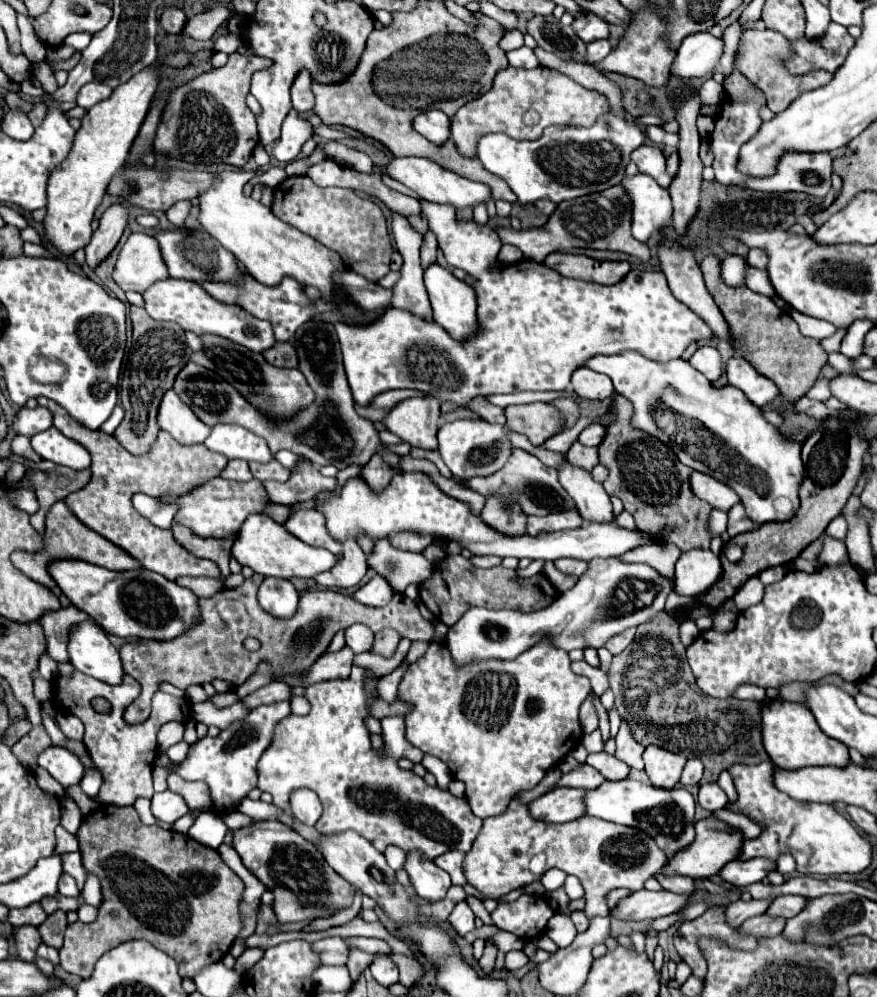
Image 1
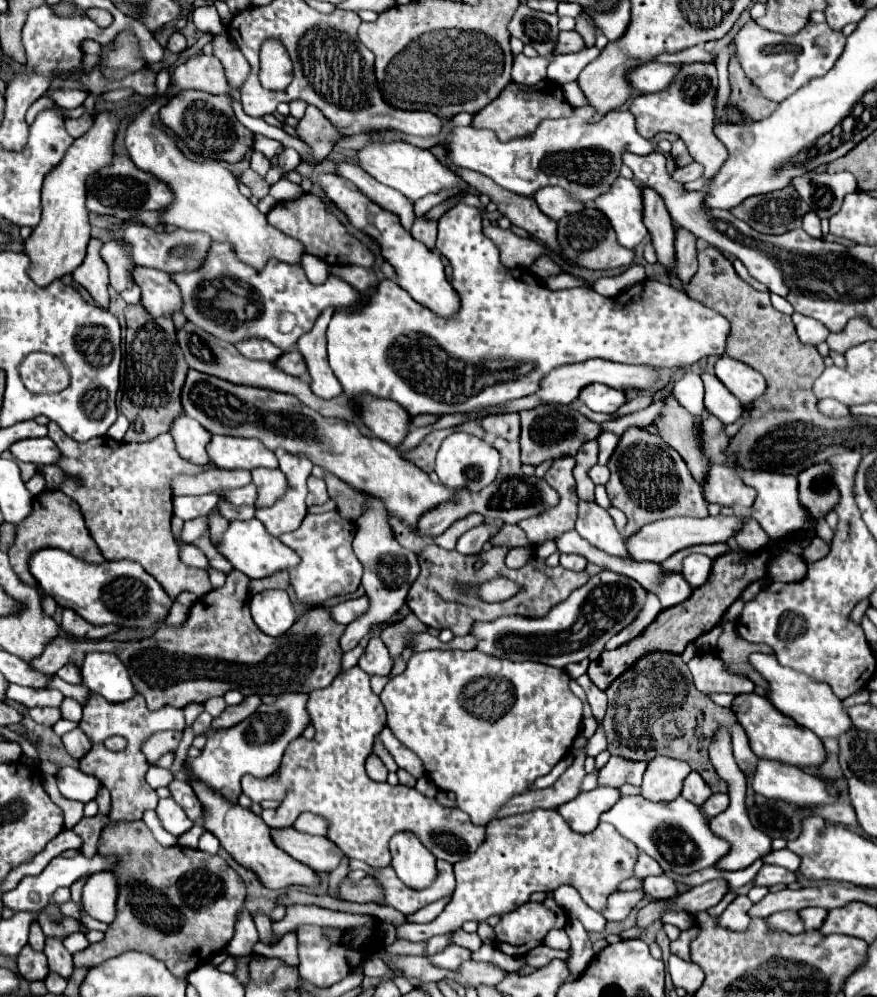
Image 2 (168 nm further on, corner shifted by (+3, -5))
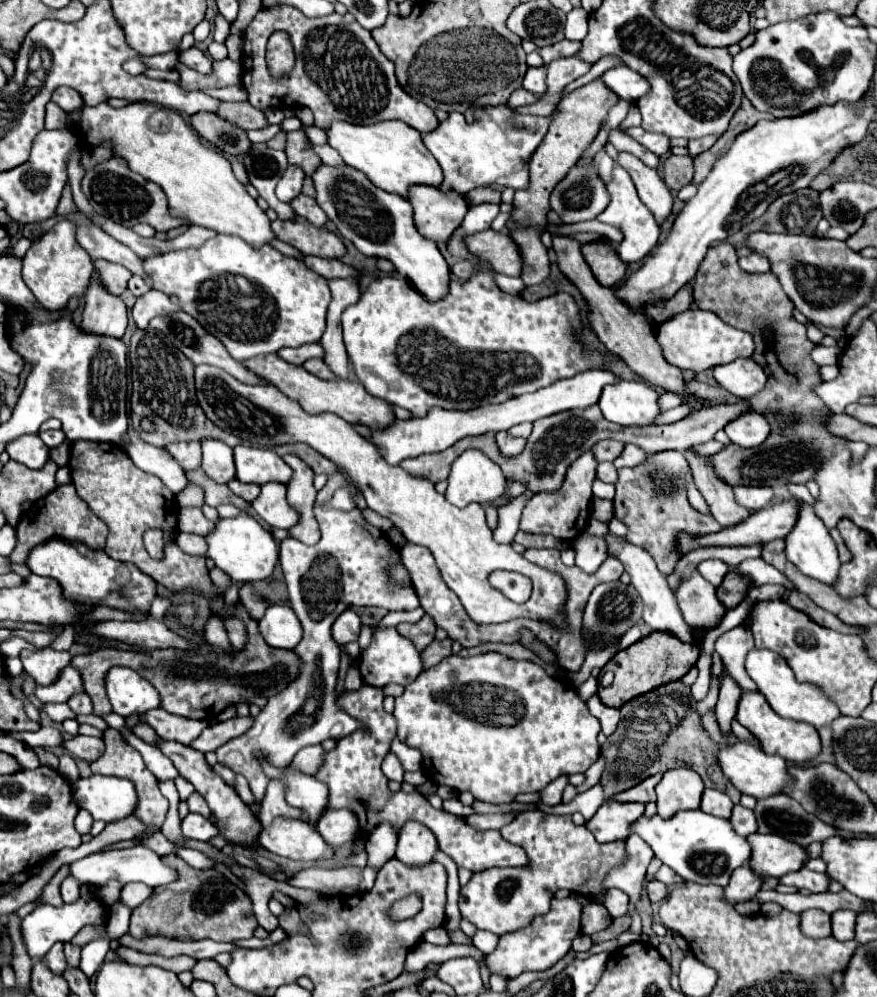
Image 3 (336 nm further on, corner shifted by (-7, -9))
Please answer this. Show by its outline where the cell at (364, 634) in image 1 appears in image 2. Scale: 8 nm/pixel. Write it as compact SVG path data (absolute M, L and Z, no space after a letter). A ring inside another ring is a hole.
M375 636L369 640L365 654L359 658L359 668L369 676L389 676L393 668L393 658L385 646L385 642Z

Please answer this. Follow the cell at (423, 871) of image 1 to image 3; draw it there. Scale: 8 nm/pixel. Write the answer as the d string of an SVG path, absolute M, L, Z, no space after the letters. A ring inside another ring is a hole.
M407 822L399 830L399 842L395 858L401 860L405 866L427 866L433 862L437 852L437 842L431 830L419 822Z

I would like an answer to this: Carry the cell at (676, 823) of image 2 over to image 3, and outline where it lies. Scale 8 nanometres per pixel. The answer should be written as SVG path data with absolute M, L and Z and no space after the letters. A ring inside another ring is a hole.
M681 810L667 820L657 814L651 818L643 814L643 818L637 818L631 824L631 832L639 834L663 864L673 868L681 878L697 884L727 886L731 872L743 866L751 856L747 840L731 830L729 820L705 814L701 810Z

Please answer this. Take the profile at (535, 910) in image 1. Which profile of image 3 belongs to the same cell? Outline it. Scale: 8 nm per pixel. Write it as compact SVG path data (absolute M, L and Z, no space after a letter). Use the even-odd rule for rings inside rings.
M563 898L563 900L551 900L551 910L543 916L535 916L533 922L525 928L519 928L511 934L503 934L499 938L499 946L495 952L487 956L487 962L493 972L499 972L503 976L515 978L521 972L529 970L547 970L551 968L559 958L563 958L569 948L573 938L581 932L581 904L573 898Z

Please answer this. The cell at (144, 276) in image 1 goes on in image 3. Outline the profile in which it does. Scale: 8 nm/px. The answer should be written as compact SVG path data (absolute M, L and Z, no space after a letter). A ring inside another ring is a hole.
M97 260L95 270L99 272L99 278L101 278L103 286L113 294L121 294L127 288L127 282L131 278L131 272L121 264L111 264L111 262Z

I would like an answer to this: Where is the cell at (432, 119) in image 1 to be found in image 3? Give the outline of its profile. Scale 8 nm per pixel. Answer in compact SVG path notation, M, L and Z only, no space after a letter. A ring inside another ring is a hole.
M293 6L263 8L247 26L243 42L243 86L249 92L249 102L257 110L293 108L293 104L305 106L313 112L315 126L321 130L327 130L331 122L375 124L381 120L401 120L421 134L427 134L439 124L429 106L403 92L395 80L393 62L383 56L371 32L361 28L351 14L307 18ZM275 30L289 32L297 56L295 68L281 80L271 78L265 64L265 46Z

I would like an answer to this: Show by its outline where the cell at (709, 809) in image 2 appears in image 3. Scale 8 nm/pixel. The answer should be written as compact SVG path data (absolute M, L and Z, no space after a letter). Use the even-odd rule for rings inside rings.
M741 804L733 806L733 812L731 812L729 822L731 822L733 830L735 830L739 836L749 836L749 834L757 832L757 822L755 822L753 810L743 808Z

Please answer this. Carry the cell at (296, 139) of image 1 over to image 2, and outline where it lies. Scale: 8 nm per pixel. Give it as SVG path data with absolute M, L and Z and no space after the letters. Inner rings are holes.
M285 148L285 150L277 156L277 166L273 166L273 168L267 172L265 180L267 180L269 184L279 182L279 180L285 178L289 172L293 172L293 170L299 166L299 162L301 162L299 154L297 154L293 148Z

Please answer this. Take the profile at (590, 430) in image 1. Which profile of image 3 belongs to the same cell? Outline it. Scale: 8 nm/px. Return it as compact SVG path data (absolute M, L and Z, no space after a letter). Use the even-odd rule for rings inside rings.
M625 444L623 454L619 454L619 458L617 458L613 464L615 464L615 468L637 466L637 464L641 464L645 458L647 458L647 454L645 454L639 446L635 446L635 444Z

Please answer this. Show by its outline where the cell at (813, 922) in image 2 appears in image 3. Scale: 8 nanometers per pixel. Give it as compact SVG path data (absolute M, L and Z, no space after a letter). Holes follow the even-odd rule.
M837 910L831 914L831 936L837 940L853 940L855 932L855 916L853 910Z

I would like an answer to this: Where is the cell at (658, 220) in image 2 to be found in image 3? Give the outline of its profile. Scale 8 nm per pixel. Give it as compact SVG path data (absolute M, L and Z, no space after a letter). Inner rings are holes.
M621 152L617 162L631 174L641 202L655 214L655 220L661 226L669 218L671 208L673 208L673 196L667 184L661 180L657 170L647 168L641 160L637 160L635 156L627 152Z

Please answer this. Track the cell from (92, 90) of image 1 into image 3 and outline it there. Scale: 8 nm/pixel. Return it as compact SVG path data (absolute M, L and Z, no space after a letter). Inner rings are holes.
M61 86L59 90L53 92L53 102L57 102L65 112L75 112L83 106L83 98L73 88L67 86Z

